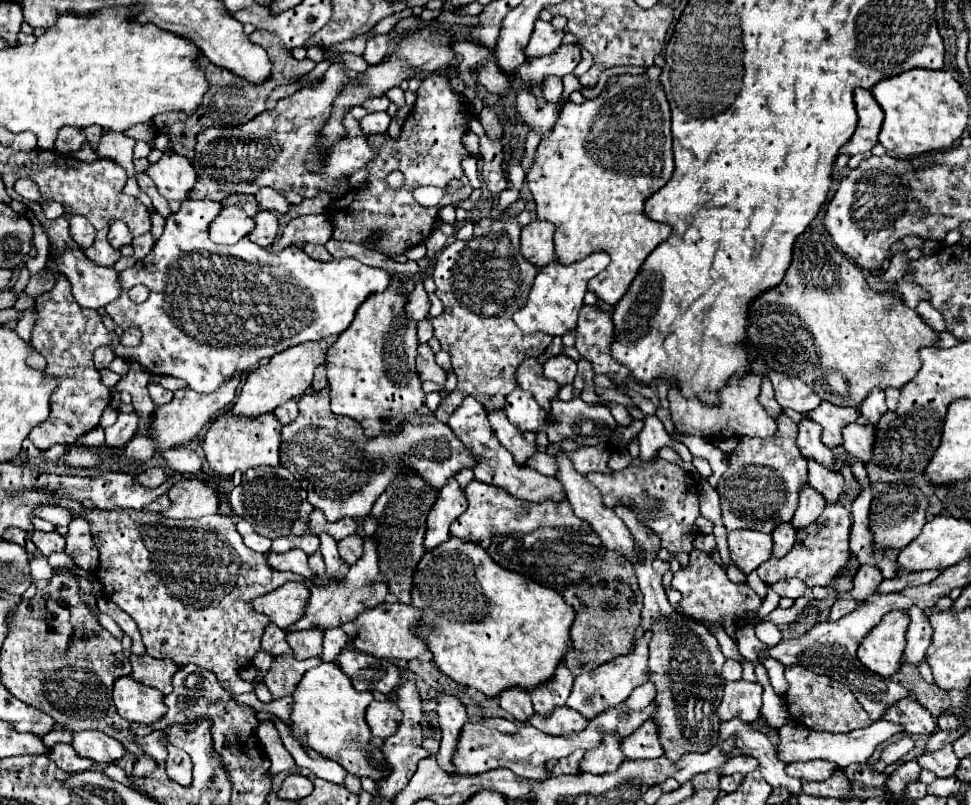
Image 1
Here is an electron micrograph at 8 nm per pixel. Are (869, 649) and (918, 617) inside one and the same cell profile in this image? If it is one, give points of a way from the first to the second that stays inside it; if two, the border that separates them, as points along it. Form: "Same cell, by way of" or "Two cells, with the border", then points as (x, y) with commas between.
Two cells, with the border (903, 660), (906, 633), (907, 630), (909, 630), (909, 617)

